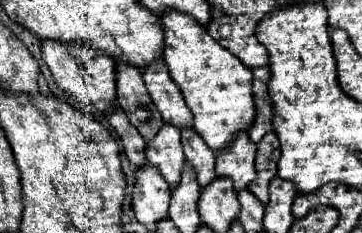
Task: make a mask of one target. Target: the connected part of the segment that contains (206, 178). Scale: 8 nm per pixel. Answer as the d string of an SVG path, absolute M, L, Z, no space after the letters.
M193 127L183 129L181 139L183 139L183 151L187 155L187 161L197 171L199 185L207 187L207 183L215 179L215 151L211 151L211 147L207 147L203 139L199 139L199 133Z

